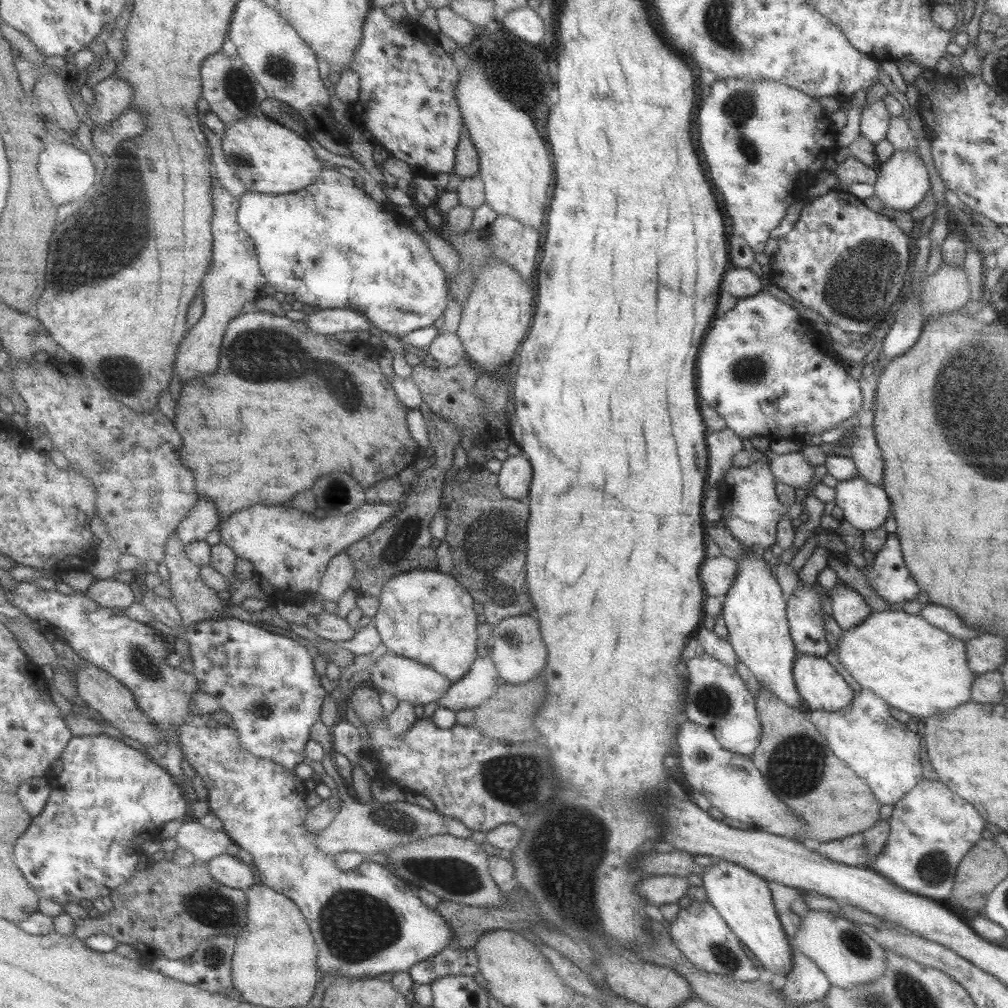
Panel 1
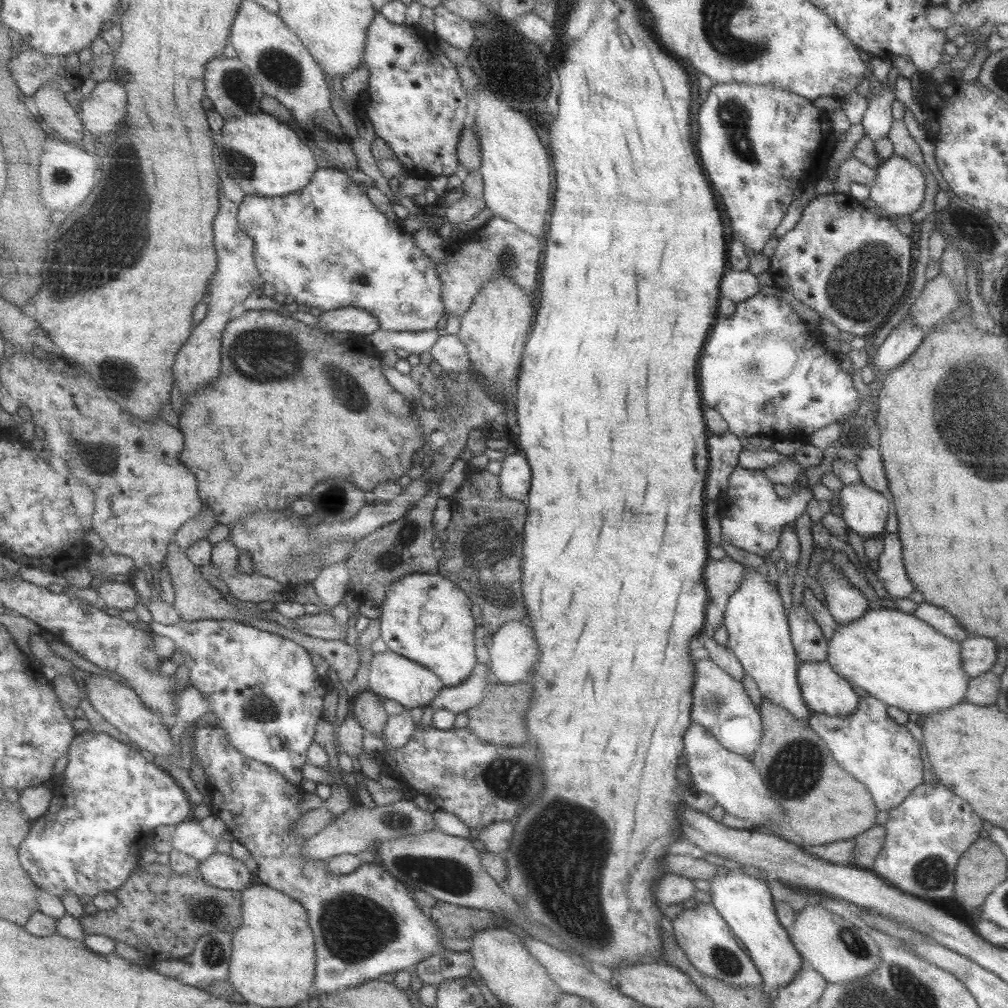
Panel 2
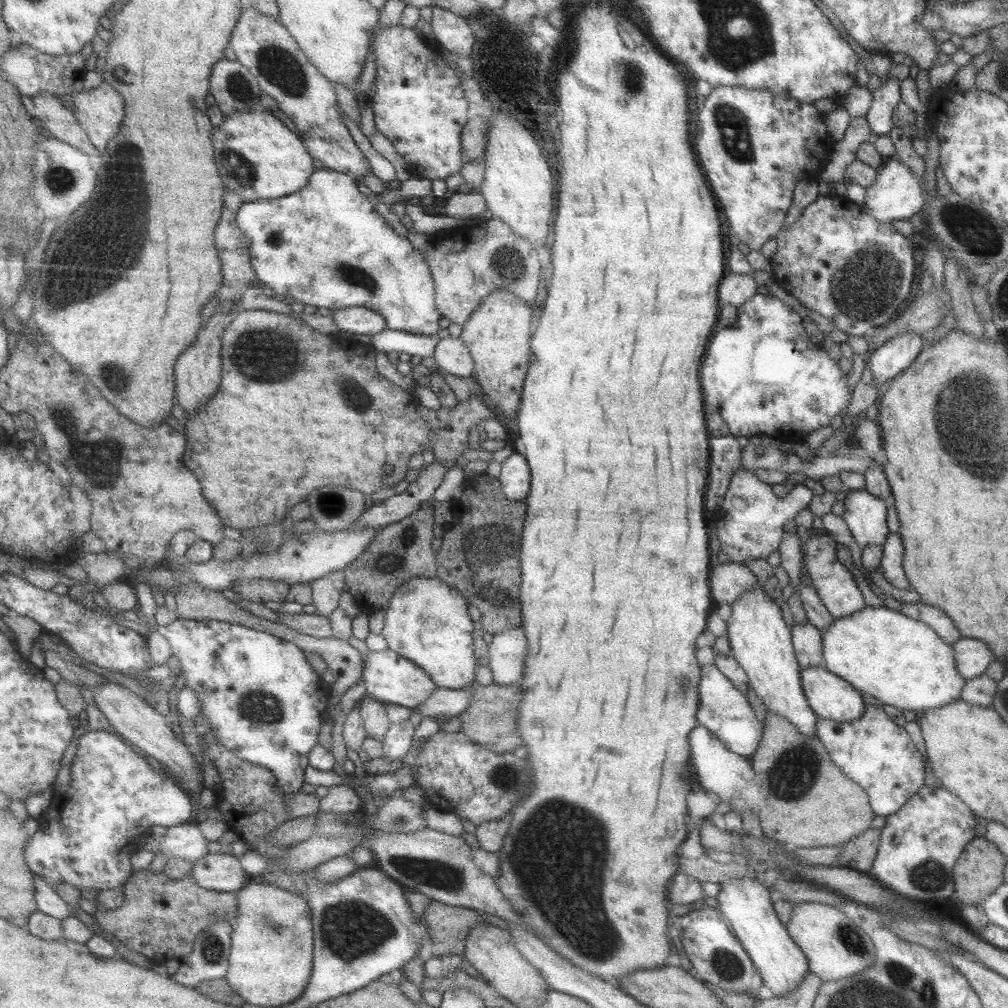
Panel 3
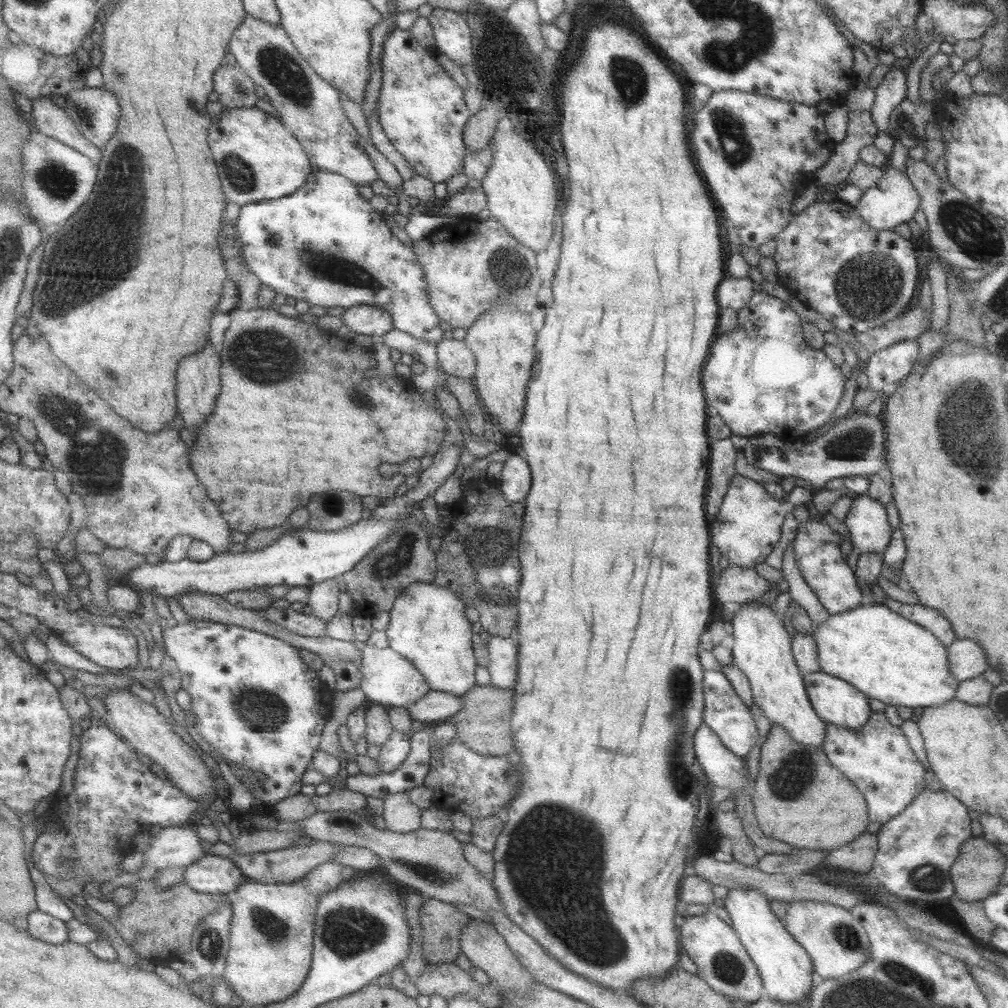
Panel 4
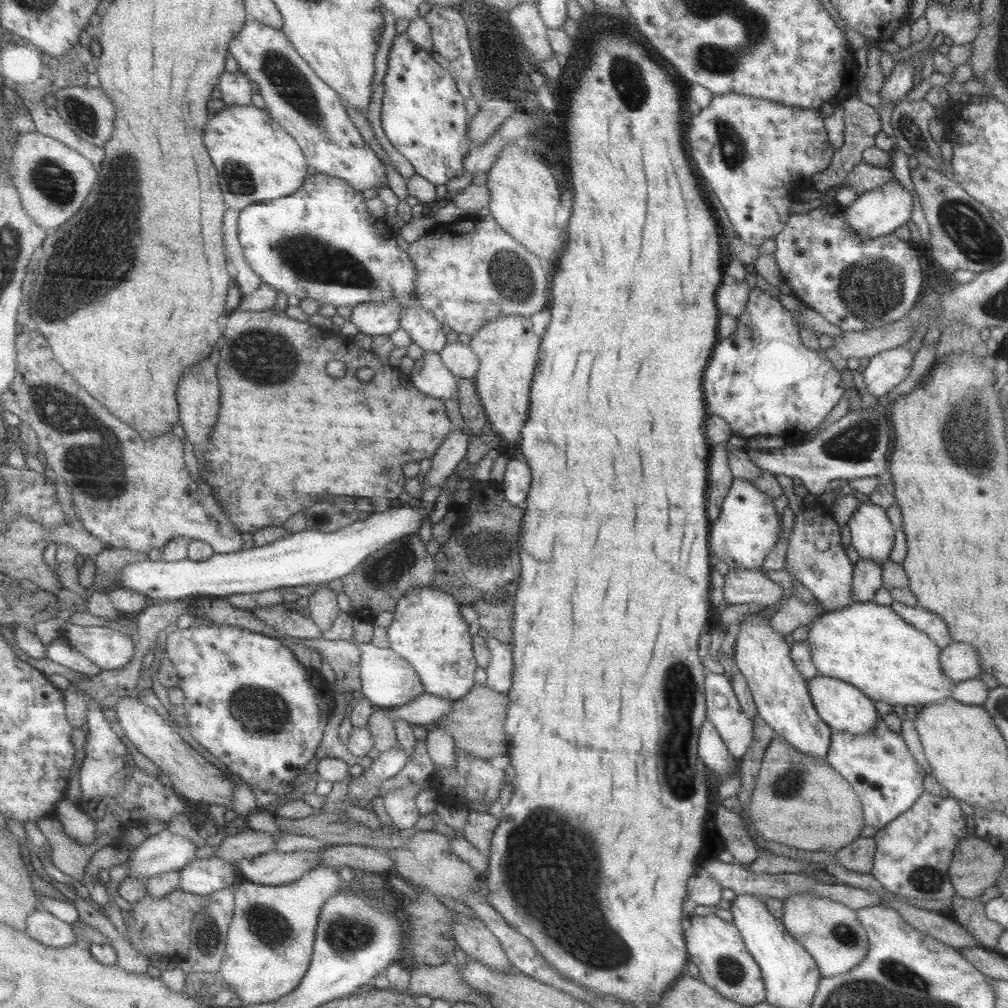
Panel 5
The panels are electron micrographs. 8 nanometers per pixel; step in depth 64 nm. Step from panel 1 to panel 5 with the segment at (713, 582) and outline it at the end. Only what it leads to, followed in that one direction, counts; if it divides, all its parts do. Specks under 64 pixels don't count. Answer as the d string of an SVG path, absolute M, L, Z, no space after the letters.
M729 569L723 575L722 596L726 599L727 604L763 604L771 606L781 600L783 596L783 587L769 580L760 569Z

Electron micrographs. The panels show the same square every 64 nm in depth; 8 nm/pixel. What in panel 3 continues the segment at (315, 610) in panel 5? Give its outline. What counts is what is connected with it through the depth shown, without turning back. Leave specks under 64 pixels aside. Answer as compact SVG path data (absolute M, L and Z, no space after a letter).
M338 570L334 573L324 574L320 579L311 583L313 590L313 603L320 615L330 617L339 606L339 600L345 590L346 572Z

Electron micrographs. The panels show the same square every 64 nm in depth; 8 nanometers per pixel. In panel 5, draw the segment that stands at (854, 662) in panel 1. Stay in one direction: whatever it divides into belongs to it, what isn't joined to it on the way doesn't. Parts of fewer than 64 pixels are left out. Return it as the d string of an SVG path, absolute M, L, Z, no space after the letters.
M854 602L843 610L823 612L811 622L805 639L819 675L847 682L872 701L923 706L951 696L954 682L941 670L936 642L888 606Z

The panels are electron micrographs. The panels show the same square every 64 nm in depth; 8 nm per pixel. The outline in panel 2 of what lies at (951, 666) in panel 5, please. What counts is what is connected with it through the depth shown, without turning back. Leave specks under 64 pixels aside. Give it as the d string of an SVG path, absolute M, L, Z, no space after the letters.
M969 634L960 642L963 670L971 677L990 671L997 660L998 646L992 638Z

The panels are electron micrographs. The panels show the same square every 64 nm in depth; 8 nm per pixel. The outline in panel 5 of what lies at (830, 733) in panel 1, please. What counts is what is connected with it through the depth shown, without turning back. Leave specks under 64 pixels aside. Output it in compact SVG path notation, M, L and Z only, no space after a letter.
M880 715L874 727L864 735L832 729L826 762L849 782L851 790L859 797L863 824L876 830L911 808L919 794L924 792L924 771L912 758L901 735L892 731Z

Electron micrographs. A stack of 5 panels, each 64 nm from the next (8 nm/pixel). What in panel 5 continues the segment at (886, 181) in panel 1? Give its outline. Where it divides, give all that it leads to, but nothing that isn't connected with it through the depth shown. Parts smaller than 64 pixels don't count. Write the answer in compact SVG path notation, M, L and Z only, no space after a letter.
M893 177L876 189L860 194L849 206L843 207L843 210L844 219L853 233L872 239L885 233L893 233L895 228L910 220L913 196Z

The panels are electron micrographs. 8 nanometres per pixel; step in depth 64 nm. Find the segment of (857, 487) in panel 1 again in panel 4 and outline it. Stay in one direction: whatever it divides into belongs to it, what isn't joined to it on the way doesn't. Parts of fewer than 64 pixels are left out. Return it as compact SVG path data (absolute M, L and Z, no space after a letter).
M866 494L851 496L851 504L842 522L847 527L849 539L853 547L858 548L861 554L879 554L882 556L891 538L891 527L887 523L885 507Z

